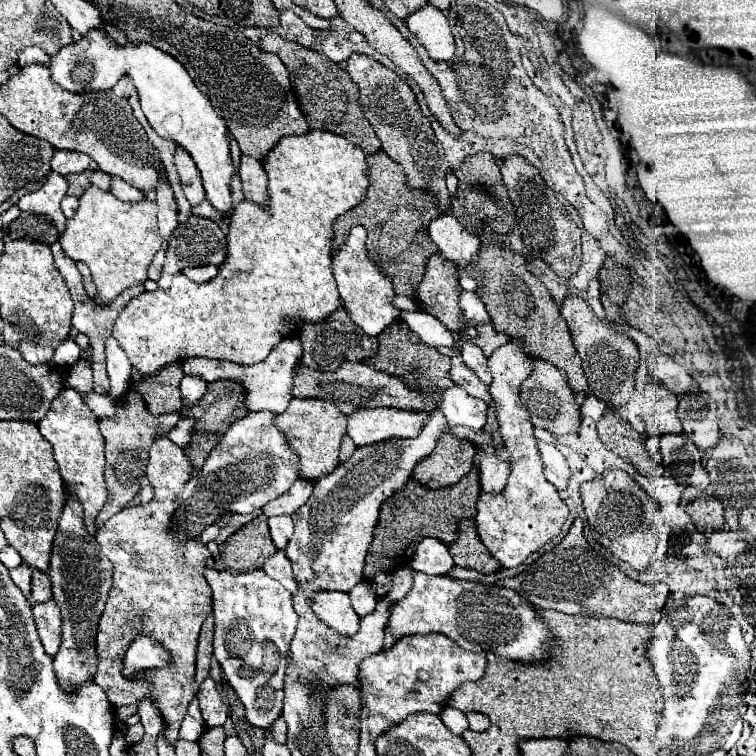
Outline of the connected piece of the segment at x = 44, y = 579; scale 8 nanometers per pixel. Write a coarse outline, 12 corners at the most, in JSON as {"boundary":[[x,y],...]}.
{"boundary":[[32,570],[32,604],[52,598],[46,572]]}

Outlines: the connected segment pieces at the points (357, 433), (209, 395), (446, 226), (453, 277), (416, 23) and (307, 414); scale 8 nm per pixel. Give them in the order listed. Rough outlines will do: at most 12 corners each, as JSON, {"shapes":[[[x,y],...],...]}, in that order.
{"shapes":[[[354,410],[348,436],[356,446],[414,438],[426,412]],[[210,382],[181,417],[196,420],[184,454],[194,468],[244,418],[234,382]],[[448,214],[430,222],[438,254],[458,270],[478,260],[478,236]],[[438,254],[418,286],[424,312],[458,330],[458,272]],[[424,6],[406,20],[428,56],[448,62],[454,36],[448,18]],[[292,398],[274,418],[300,478],[338,466],[346,416],[334,404]]]}

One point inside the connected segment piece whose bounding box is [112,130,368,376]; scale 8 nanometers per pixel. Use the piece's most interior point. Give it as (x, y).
(278, 276)

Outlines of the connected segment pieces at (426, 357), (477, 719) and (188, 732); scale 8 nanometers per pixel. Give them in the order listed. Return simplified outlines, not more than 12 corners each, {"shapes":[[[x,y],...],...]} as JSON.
{"shapes":[[[402,320],[380,336],[370,368],[422,392],[446,390],[450,358]],[[468,712],[470,730],[484,732],[490,726],[490,718],[482,712]],[[194,696],[180,726],[180,738],[198,742],[206,724]]]}

